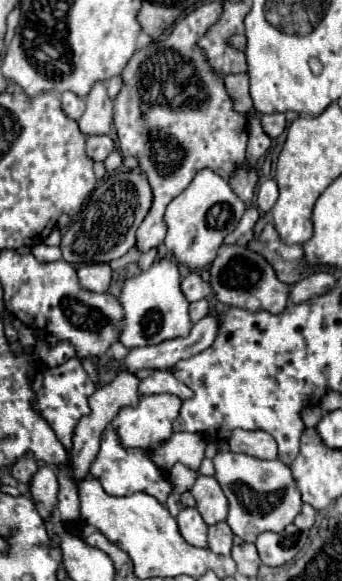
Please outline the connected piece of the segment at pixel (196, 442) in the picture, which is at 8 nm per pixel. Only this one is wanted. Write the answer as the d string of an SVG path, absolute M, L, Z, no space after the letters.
M175 432L169 442L153 450L151 460L163 470L171 470L175 462L181 462L199 474L201 462L205 458L205 446L205 438L197 432Z

